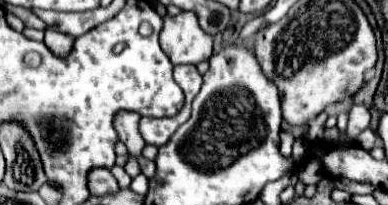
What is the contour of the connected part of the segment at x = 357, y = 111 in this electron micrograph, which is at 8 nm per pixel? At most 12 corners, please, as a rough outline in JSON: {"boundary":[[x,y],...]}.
{"boundary":[[355,103],[349,111],[347,135],[357,139],[371,123],[369,107]]}

